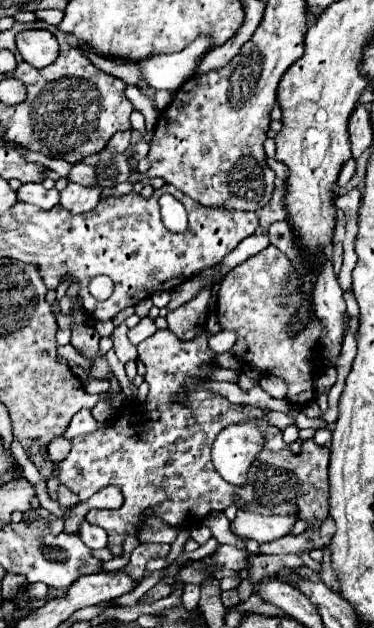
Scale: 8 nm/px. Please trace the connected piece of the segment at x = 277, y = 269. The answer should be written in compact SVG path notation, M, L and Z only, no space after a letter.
M268 245L264 251L252 255L250 259L246 259L242 265L238 265L236 269L232 269L224 281L220 283L218 289L218 319L222 329L232 329L238 335L236 345L232 347L230 353L234 353L238 359L246 361L246 365L258 367L262 373L266 369L268 375L276 375L286 379L288 383L288 403L298 405L298 407L306 407L312 399L314 399L314 353L318 347L318 337L320 337L320 321L316 319L316 315L310 317L308 325L296 335L290 337L286 331L286 325L294 319L294 313L300 307L300 295L296 293L296 273L294 273L294 265L292 261L276 247Z

